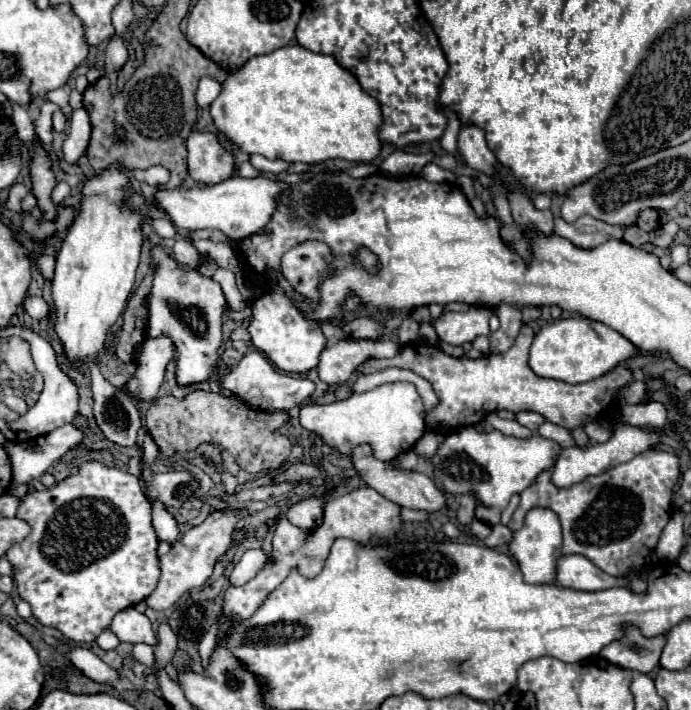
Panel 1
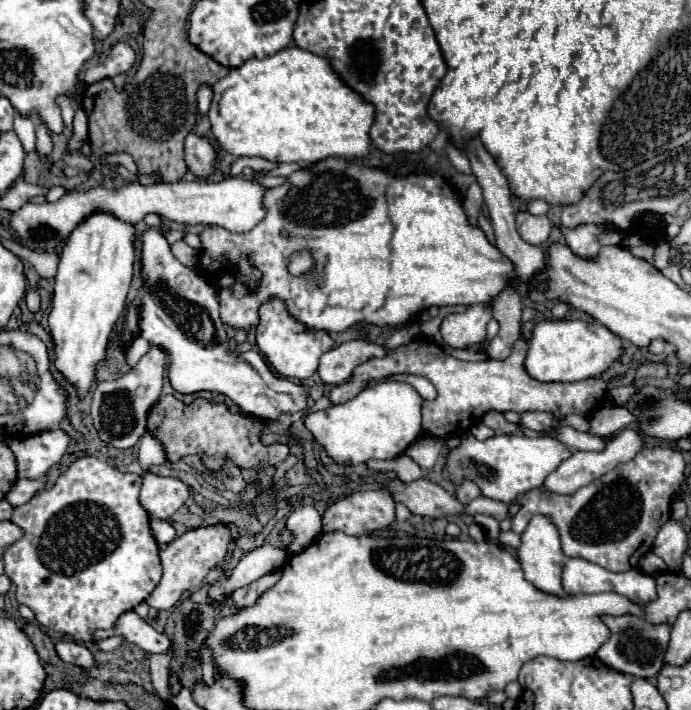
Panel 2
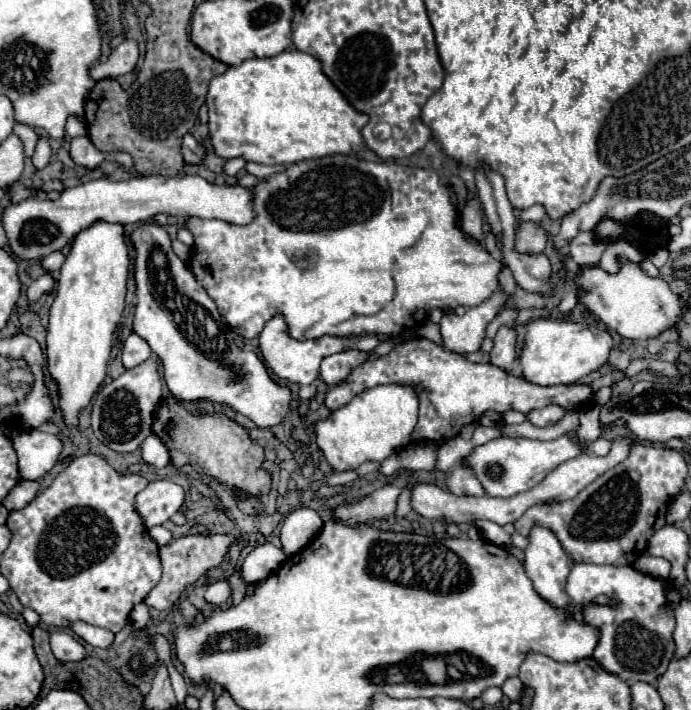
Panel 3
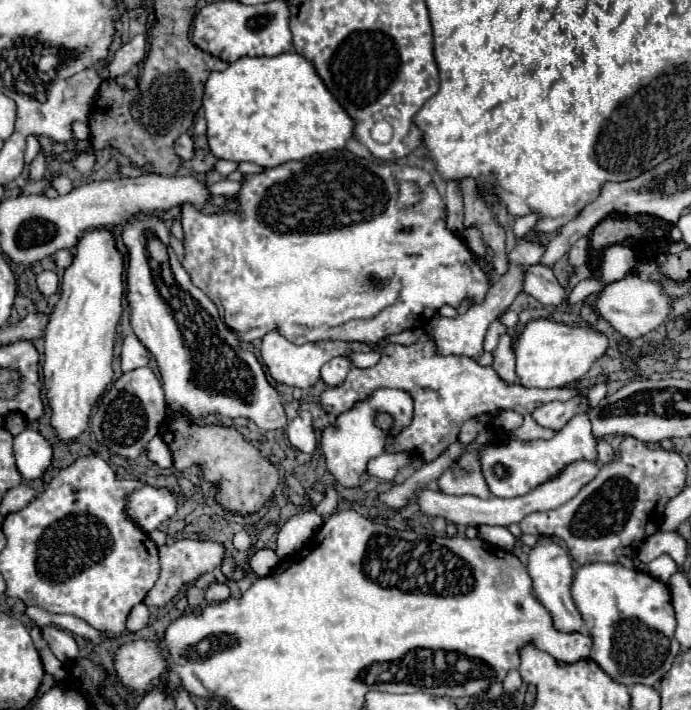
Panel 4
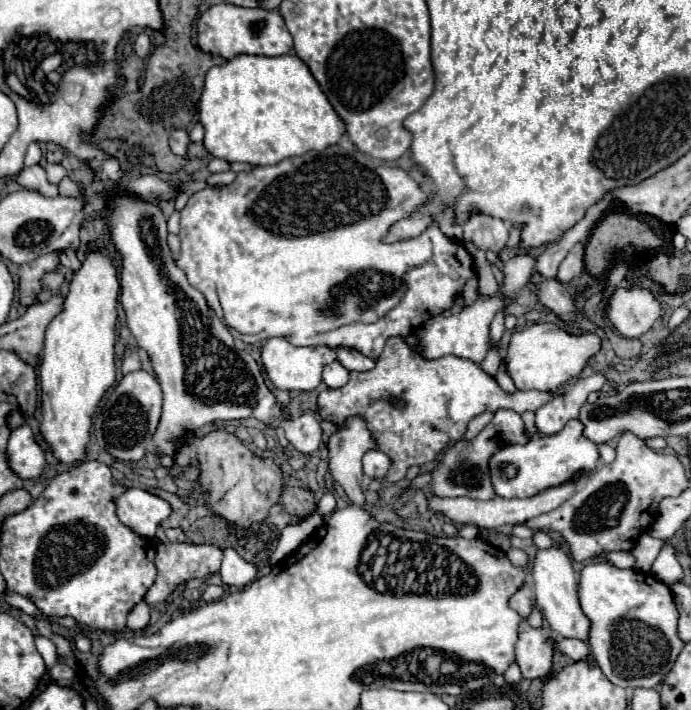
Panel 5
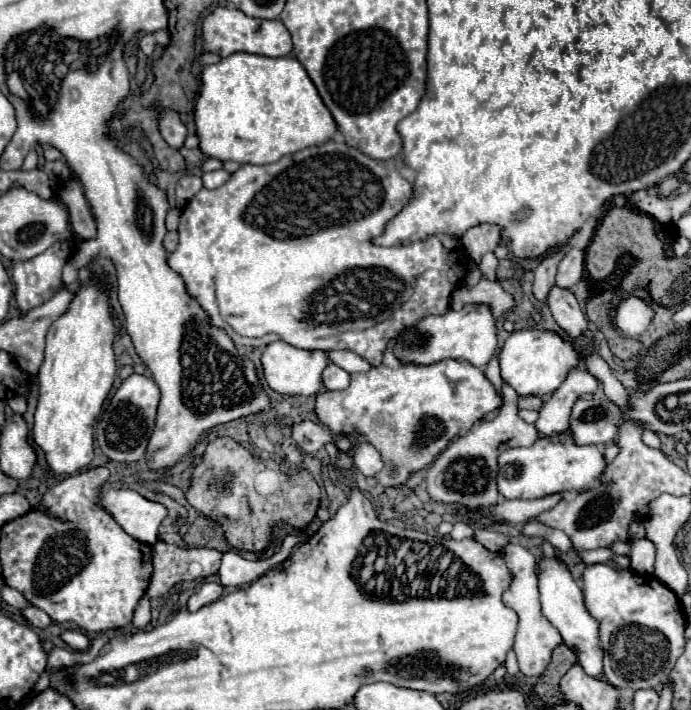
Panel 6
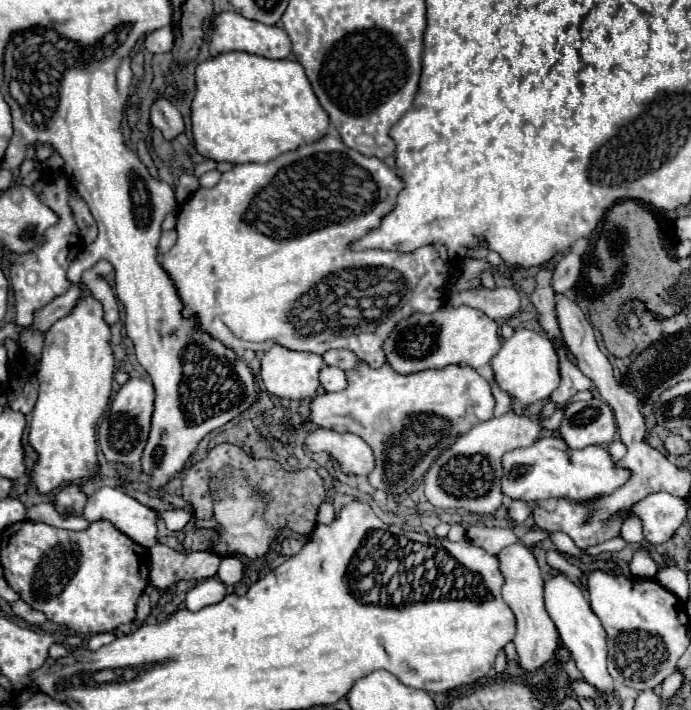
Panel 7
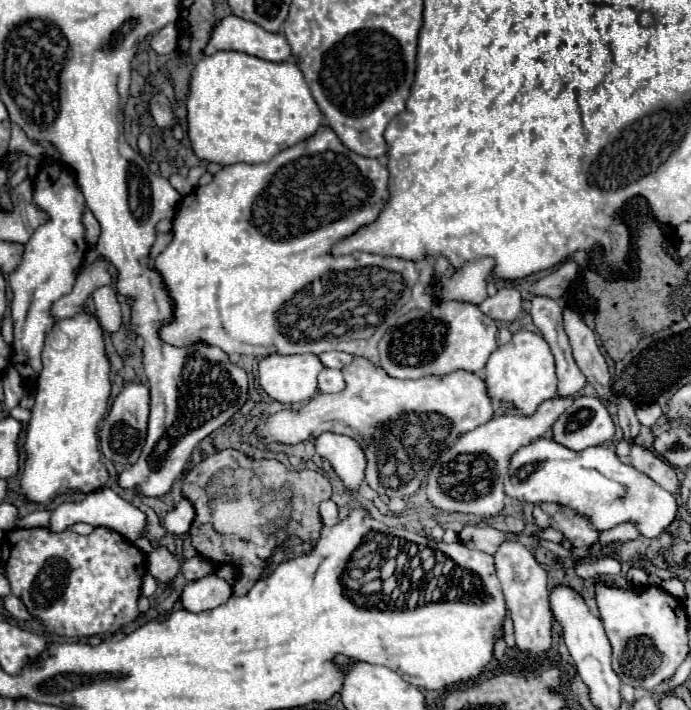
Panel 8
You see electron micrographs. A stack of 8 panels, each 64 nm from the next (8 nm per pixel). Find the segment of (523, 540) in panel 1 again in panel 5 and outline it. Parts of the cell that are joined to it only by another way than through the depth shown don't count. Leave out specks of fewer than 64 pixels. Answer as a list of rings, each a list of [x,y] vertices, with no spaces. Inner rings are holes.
[[[550,546],[546,550],[538,550],[532,560],[532,584],[536,604],[542,610],[548,626],[562,638],[580,638],[588,640],[588,618],[580,610],[576,600],[576,574],[570,562],[570,556],[560,546]]]

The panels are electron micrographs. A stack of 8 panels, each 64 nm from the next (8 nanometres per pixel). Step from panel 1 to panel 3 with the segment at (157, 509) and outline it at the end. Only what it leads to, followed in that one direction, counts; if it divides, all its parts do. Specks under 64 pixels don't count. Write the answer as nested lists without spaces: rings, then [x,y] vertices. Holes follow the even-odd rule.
[[[152,526],[148,532],[156,540],[158,546],[164,546],[164,544],[168,544],[172,540],[172,532],[168,528],[164,528],[164,526]]]

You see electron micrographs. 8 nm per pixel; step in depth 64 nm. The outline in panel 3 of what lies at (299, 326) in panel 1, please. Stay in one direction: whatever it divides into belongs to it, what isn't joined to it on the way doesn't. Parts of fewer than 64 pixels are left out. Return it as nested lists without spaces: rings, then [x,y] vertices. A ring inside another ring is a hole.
[[[276,314],[272,316],[266,324],[264,324],[264,330],[260,332],[258,336],[258,342],[260,342],[260,350],[262,350],[262,356],[266,360],[266,364],[272,368],[272,372],[278,376],[278,378],[284,378],[288,382],[296,382],[296,384],[310,384],[312,380],[318,378],[318,368],[320,368],[320,360],[324,356],[330,356],[330,354],[336,354],[340,350],[346,350],[346,348],[360,348],[360,350],[374,350],[380,340],[376,336],[362,336],[358,338],[356,342],[350,342],[350,340],[344,340],[344,338],[336,338],[336,336],[320,336],[316,340],[296,340],[288,334],[288,324],[286,320]]]

